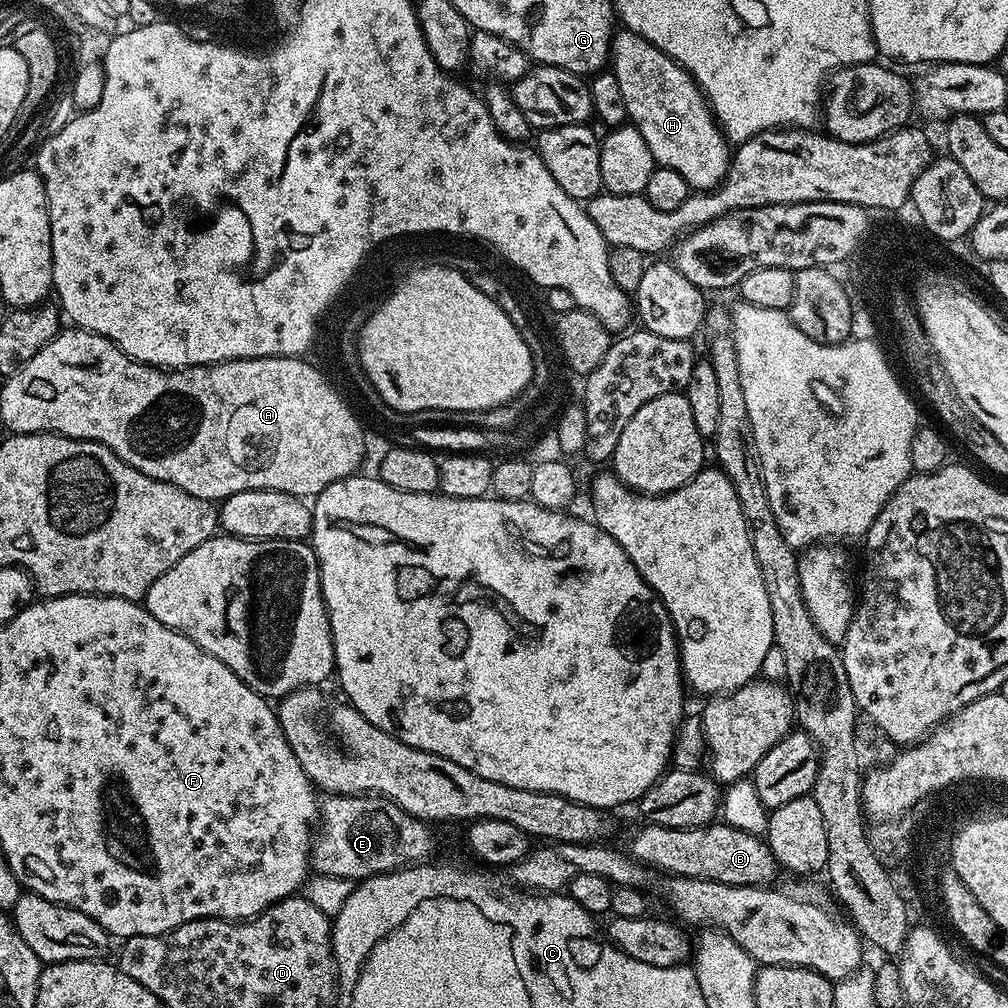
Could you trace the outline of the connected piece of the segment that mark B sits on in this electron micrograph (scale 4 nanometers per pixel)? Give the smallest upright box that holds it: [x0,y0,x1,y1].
[626,822,778,886]

